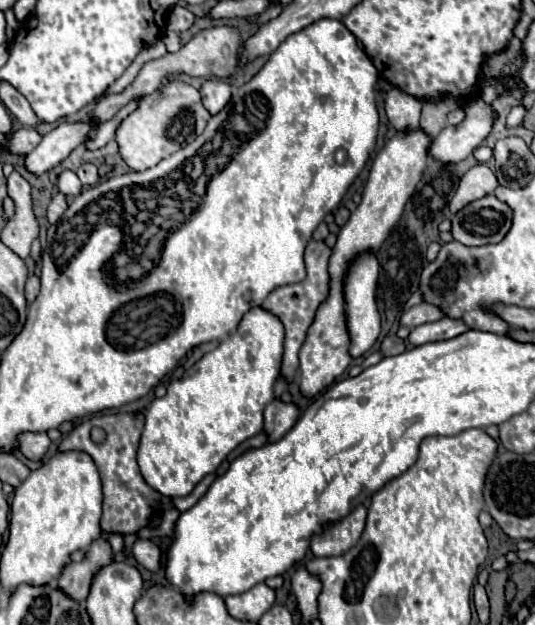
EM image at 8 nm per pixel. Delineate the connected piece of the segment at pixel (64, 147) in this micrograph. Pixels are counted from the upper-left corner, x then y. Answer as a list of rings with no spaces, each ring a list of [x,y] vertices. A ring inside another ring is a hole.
[[[90,116],[76,124],[56,126],[24,158],[24,168],[34,176],[42,176],[44,172],[48,172],[56,164],[60,164],[88,136],[88,130],[90,130]]]

